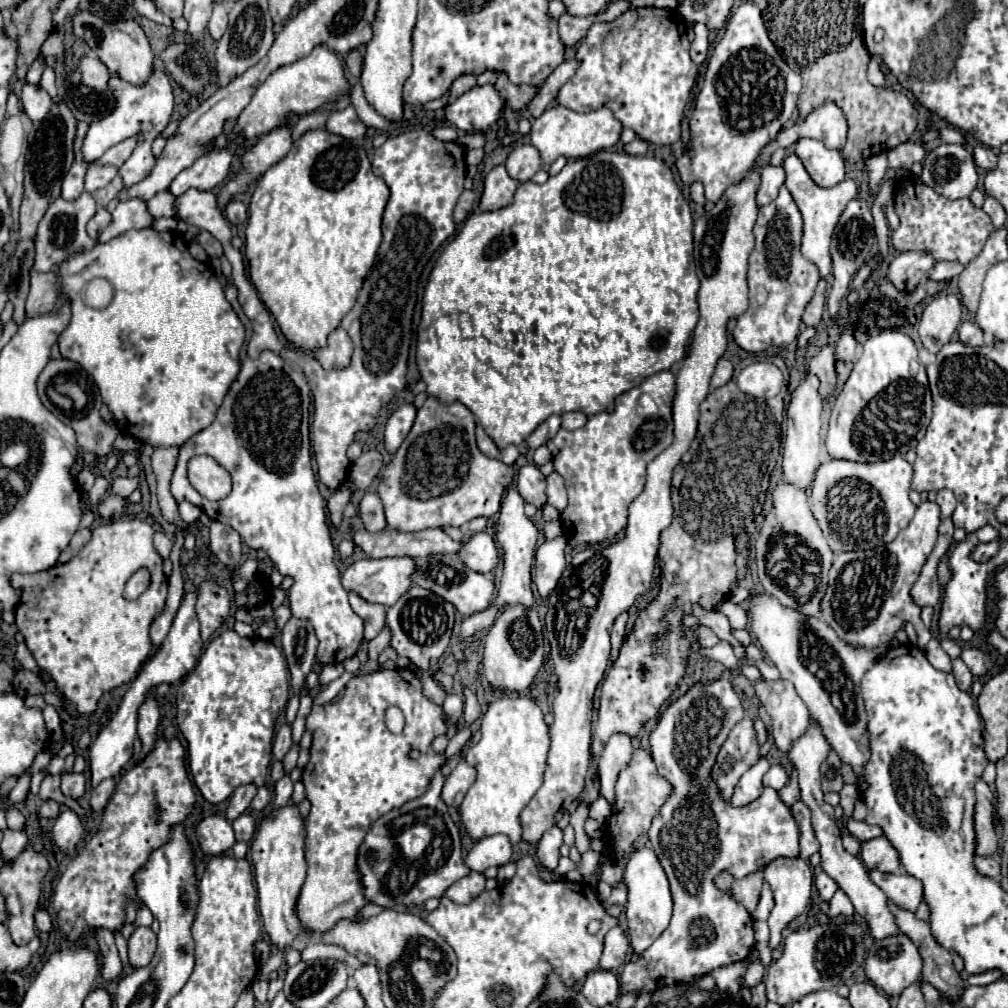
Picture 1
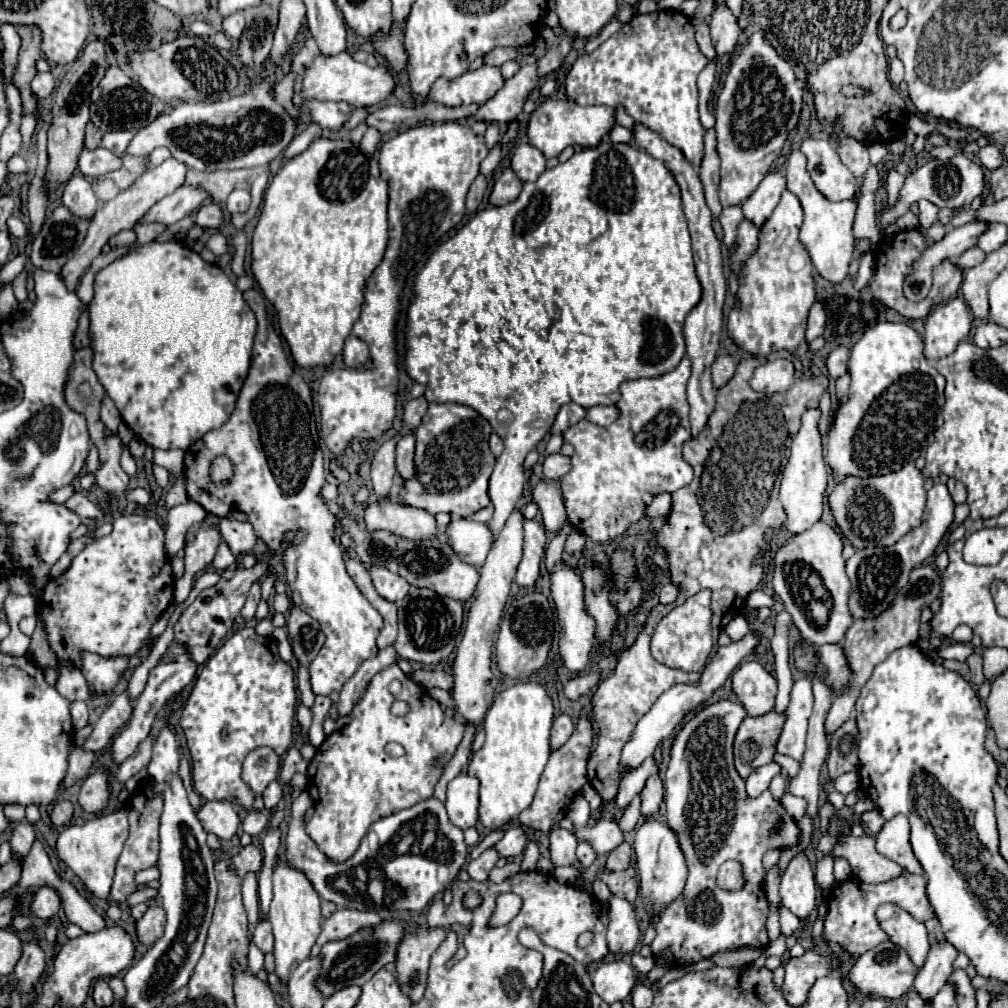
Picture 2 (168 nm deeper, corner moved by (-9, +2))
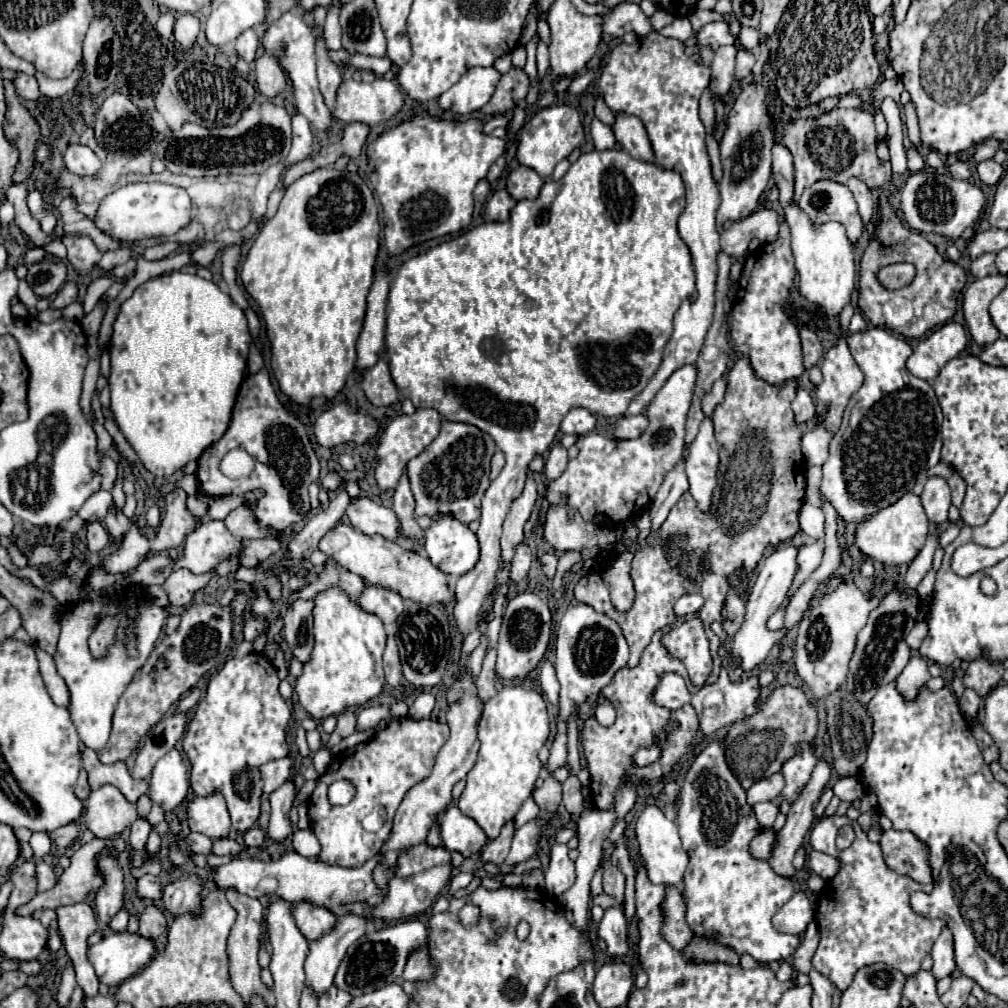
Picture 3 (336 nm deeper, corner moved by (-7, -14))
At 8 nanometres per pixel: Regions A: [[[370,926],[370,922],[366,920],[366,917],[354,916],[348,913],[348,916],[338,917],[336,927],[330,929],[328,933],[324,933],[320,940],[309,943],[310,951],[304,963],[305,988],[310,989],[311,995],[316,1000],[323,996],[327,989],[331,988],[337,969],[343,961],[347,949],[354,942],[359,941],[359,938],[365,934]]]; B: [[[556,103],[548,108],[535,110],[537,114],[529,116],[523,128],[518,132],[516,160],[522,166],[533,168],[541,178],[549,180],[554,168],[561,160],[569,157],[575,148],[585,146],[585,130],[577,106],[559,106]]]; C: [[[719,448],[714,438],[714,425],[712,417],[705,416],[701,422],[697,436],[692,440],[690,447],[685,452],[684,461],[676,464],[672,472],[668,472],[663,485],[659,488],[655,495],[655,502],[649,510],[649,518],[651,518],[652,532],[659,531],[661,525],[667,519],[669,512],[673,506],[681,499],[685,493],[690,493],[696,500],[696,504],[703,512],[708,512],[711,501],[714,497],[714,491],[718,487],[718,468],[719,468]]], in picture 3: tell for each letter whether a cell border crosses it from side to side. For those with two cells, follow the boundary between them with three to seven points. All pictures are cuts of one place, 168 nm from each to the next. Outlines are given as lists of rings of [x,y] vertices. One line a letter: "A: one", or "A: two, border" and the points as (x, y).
A: one
B: one
C: two, border (684, 461), (683, 469), (688, 484), (688, 492)

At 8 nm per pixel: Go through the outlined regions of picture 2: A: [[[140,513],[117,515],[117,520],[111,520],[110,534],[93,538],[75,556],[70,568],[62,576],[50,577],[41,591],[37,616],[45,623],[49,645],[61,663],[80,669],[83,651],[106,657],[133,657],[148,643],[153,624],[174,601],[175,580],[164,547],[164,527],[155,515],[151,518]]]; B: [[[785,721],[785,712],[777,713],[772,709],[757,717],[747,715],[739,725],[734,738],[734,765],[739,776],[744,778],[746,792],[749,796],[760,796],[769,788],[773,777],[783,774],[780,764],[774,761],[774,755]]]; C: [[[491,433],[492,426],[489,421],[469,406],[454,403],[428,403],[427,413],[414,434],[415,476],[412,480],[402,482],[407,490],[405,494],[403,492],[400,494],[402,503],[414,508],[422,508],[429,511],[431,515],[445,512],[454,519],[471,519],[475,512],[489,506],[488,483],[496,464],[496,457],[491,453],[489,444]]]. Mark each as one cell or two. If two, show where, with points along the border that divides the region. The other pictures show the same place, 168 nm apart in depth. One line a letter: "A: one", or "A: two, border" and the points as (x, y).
A: one
B: two, border (774, 761), (758, 766), (744, 779)
C: one

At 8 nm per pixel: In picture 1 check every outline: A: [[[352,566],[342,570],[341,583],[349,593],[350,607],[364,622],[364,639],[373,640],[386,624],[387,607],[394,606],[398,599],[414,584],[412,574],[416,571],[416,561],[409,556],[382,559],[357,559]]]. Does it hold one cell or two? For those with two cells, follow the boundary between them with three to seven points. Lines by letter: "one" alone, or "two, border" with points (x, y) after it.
A: two, border (349, 593), (352, 591), (366, 601), (379, 603), (386, 607)

